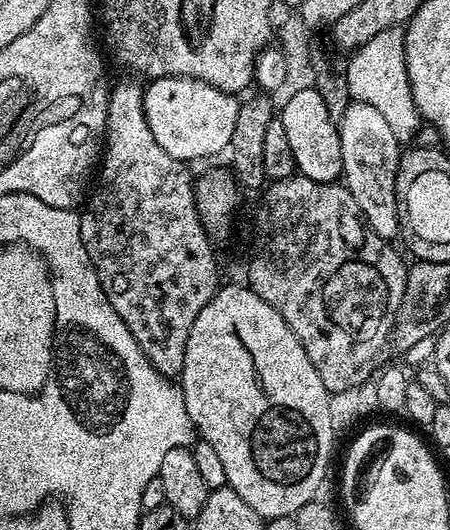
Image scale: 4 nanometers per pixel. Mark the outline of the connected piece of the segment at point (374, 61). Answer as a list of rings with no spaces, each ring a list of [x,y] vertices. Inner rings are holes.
[[[393,25],[368,39],[360,48],[349,54],[350,62],[346,65],[344,76],[350,88],[353,100],[368,103],[368,107],[376,107],[380,115],[388,122],[388,127],[396,135],[399,143],[410,143],[418,133],[420,114],[406,70],[406,30],[403,26]]]

